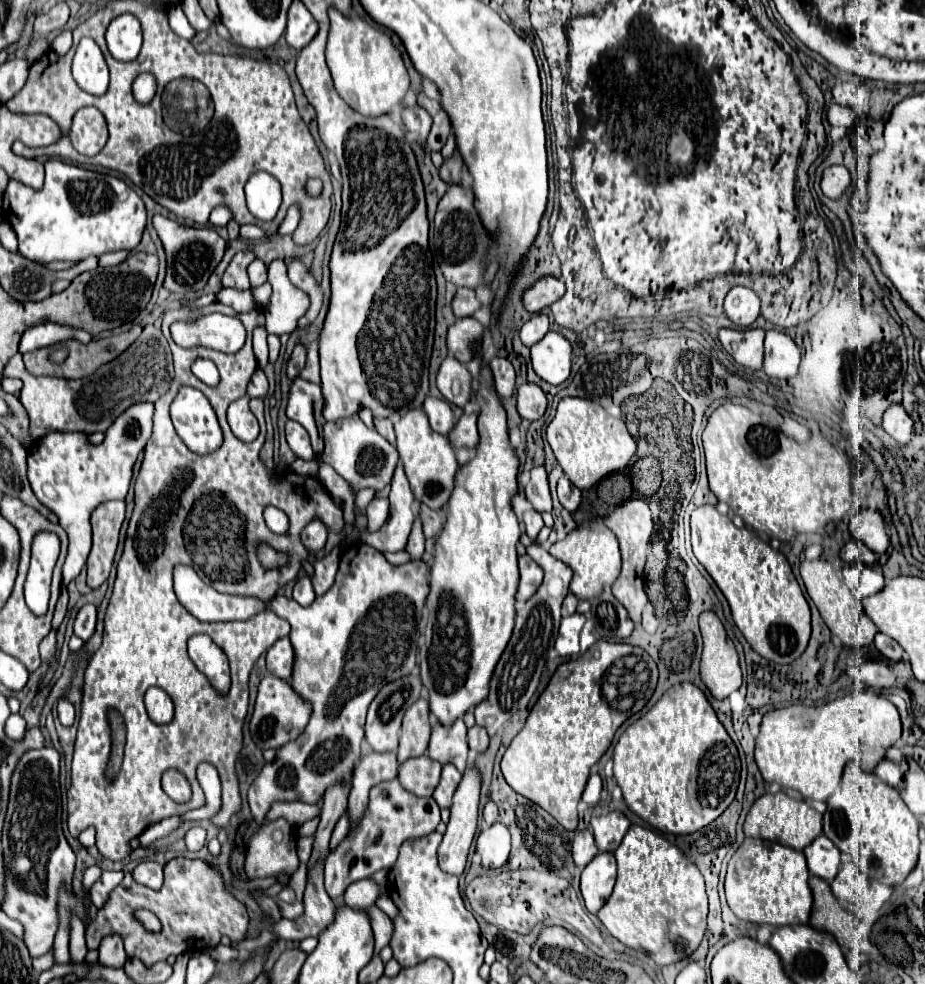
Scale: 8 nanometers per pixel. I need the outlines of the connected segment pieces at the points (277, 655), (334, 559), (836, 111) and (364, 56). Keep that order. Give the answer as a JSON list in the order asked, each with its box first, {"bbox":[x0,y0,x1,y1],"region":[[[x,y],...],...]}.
[{"bbox":[267,638,295,680],"region":[[[279,638],[267,652],[267,670],[283,680],[291,680],[295,664],[295,652],[289,638]]]},{"bbox":[313,548,339,596],"region":[[[337,548],[331,554],[315,560],[315,564],[313,564],[313,568],[315,568],[313,588],[315,588],[317,596],[325,594],[325,590],[331,588],[335,574],[337,574],[337,566],[339,566],[339,550]]]},{"bbox":[827,104,857,130],"region":[[[831,104],[831,108],[827,110],[827,120],[831,126],[843,126],[843,128],[851,130],[855,126],[855,118],[857,118],[857,114],[853,108]]]},{"bbox":[325,8,409,116],"region":[[[329,8],[329,18],[331,28],[325,56],[339,96],[365,116],[393,112],[409,90],[409,74],[391,34],[355,14],[341,14],[337,8]]]}]

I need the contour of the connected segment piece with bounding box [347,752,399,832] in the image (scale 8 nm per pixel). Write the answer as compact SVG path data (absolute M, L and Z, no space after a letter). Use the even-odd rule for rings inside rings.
M369 752L361 758L359 766L353 772L353 786L349 794L349 832L353 832L359 826L359 820L363 818L367 804L369 804L369 792L379 782L389 782L397 776L397 756L395 754L375 754Z

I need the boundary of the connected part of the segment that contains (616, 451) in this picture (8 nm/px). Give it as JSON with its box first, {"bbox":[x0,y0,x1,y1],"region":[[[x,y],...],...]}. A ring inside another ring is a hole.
{"bbox":[547,398,637,490],"region":[[[563,398],[559,402],[557,414],[547,426],[547,442],[563,472],[579,490],[589,490],[607,474],[623,470],[637,448],[623,420],[613,418],[599,404],[583,398]]]}

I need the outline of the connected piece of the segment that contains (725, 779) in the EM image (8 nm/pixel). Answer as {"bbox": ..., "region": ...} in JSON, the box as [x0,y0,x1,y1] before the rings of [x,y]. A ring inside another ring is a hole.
{"bbox":[613,682,741,834],"region":[[[683,682],[679,686],[669,688],[643,718],[631,724],[621,734],[613,752],[613,760],[615,760],[615,780],[623,790],[623,798],[627,806],[653,829],[665,834],[691,834],[711,824],[735,800],[739,774],[741,774],[741,760],[731,736],[719,722],[705,694],[691,682]],[[705,752],[715,752],[715,770],[699,768],[699,762],[705,756]],[[697,772],[699,772],[699,780],[705,780],[705,794],[701,794],[701,800],[705,798],[705,804],[701,802],[701,806],[697,806],[687,792],[689,778],[691,774]]]}

